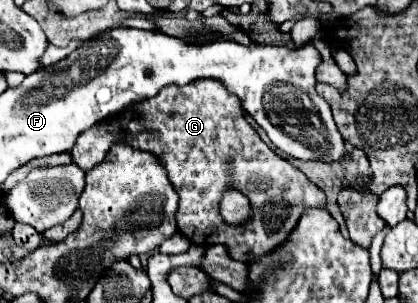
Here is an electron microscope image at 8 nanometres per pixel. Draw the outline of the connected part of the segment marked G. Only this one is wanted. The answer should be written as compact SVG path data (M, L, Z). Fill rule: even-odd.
M194 79L192 83L182 87L180 85L162 87L160 93L156 93L152 99L134 103L132 107L126 107L124 111L116 113L116 117L110 123L98 123L88 131L82 131L72 149L72 159L82 171L88 173L96 163L100 163L106 157L110 147L120 141L140 151L156 155L158 161L166 167L168 181L172 183L172 187L180 197L176 209L178 233L182 233L192 245L202 247L224 245L228 255L232 255L232 259L236 261L256 259L272 251L272 247L282 243L292 233L292 227L298 223L304 209L324 207L326 201L324 191L318 191L318 187L310 183L304 173L300 173L286 159L278 157L272 149L268 149L268 145L244 119L244 111L240 107L240 101L236 101L236 95L232 95L220 79ZM230 187L250 197L252 219L248 219L246 223L230 225L220 215L218 205L222 193L228 191Z

